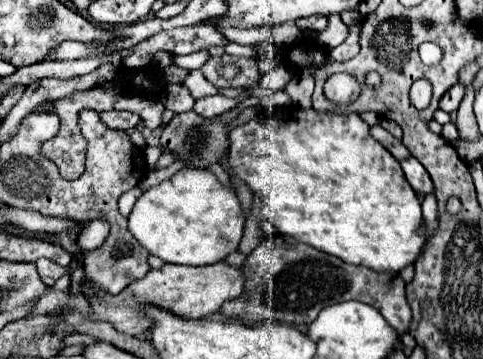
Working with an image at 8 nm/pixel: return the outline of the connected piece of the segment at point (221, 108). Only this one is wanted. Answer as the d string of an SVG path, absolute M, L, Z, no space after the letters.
M245 90L238 98L230 99L216 94L216 96L208 96L208 98L202 98L194 104L194 112L202 118L210 118L210 116L218 116L222 112L228 112L232 110L236 104L242 102L246 98L249 98L250 91Z

